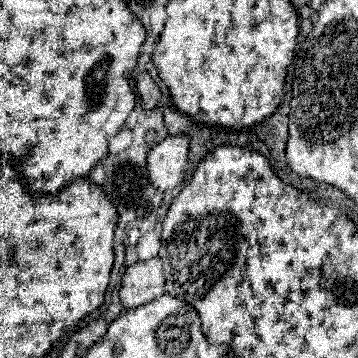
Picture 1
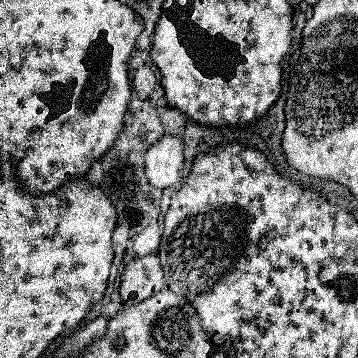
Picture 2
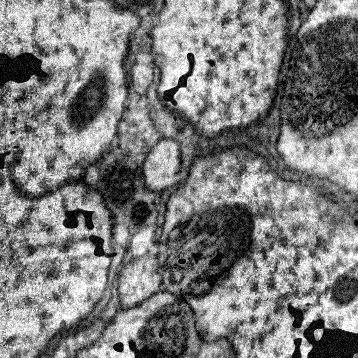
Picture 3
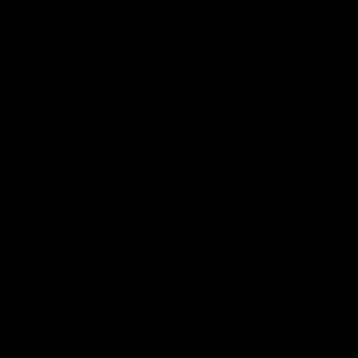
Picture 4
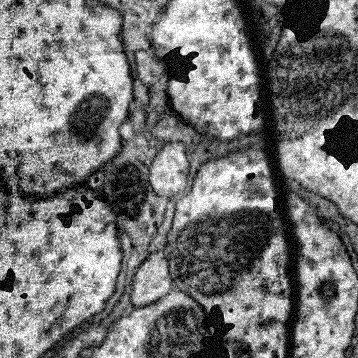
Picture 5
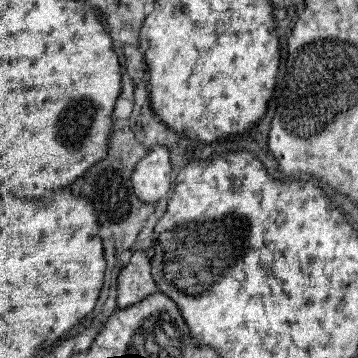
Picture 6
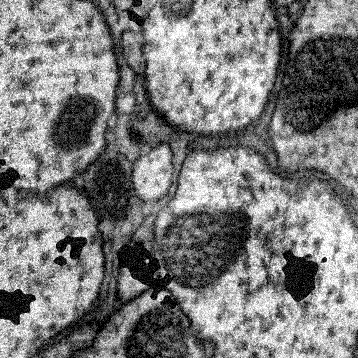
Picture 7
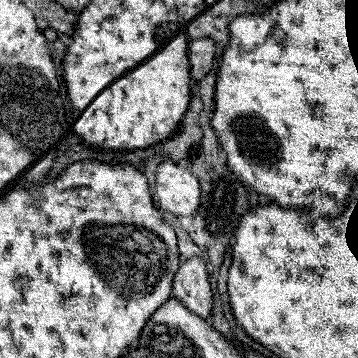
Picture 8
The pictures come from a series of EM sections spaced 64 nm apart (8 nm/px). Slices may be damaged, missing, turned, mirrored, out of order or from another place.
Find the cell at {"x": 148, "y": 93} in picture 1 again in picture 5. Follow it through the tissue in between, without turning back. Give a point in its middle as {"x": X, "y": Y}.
{"x": 150, "y": 67}

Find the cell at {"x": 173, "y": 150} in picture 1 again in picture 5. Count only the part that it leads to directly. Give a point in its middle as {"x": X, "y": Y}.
{"x": 169, "y": 174}

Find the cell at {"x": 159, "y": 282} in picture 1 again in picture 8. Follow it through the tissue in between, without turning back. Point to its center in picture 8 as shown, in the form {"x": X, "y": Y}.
{"x": 190, "y": 286}

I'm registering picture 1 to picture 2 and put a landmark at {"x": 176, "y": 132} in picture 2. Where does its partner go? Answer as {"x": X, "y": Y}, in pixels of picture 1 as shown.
{"x": 175, "y": 137}

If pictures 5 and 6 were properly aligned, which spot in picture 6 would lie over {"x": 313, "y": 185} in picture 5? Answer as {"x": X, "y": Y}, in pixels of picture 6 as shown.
{"x": 338, "y": 183}

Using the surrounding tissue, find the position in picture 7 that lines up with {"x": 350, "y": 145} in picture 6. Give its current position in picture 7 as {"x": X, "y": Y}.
{"x": 354, "y": 139}

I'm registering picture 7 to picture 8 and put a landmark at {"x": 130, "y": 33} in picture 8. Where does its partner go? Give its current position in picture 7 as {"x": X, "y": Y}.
{"x": 215, "y": 4}

